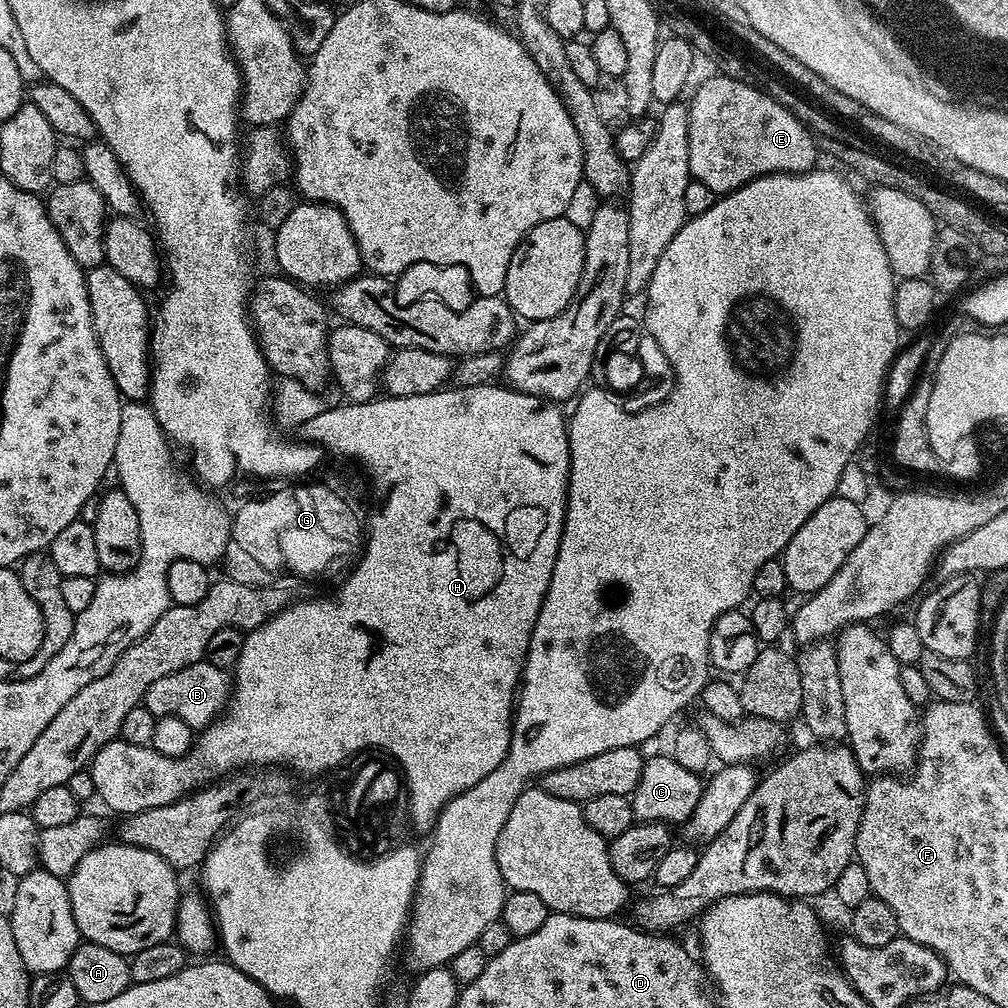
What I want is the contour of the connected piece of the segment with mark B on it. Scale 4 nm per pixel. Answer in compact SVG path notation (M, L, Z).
M202 659L188 668L174 670L174 674L166 674L166 678L158 678L150 690L146 690L142 707L150 710L156 717L173 716L182 718L193 730L203 730L213 724L217 716L223 713L230 699L230 676L227 671Z

